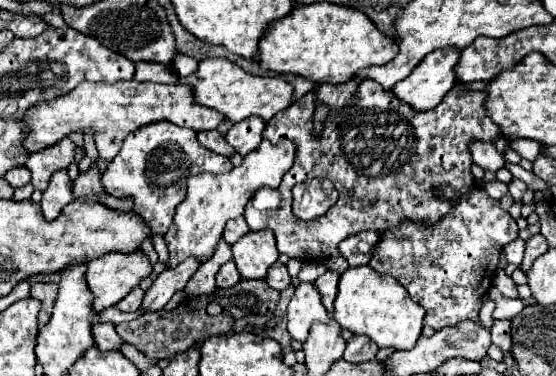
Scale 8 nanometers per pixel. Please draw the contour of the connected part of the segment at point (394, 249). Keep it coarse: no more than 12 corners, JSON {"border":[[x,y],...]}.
{"border":[[471,190],[369,260],[435,330],[479,320],[517,222]]}

